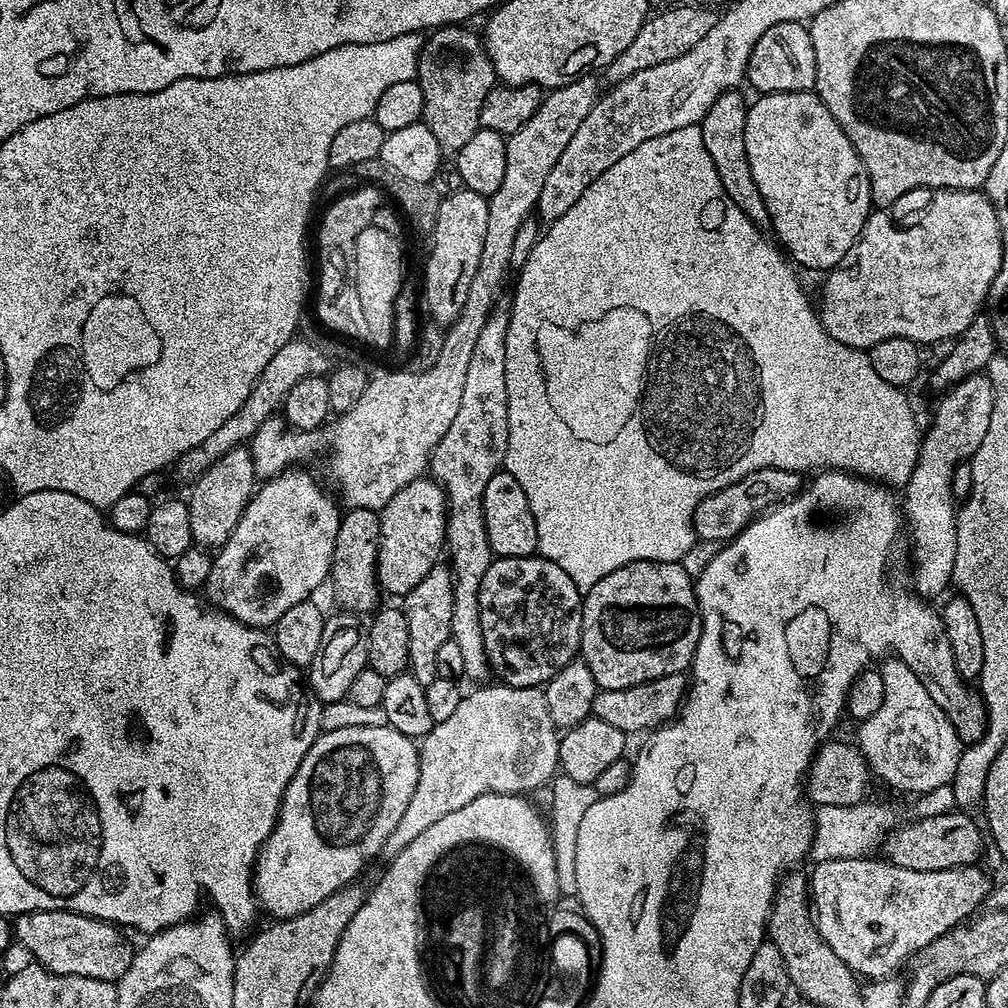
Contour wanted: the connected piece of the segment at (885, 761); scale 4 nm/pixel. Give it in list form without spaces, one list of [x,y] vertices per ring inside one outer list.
[[[884,658],[879,661],[878,671],[884,687],[882,706],[878,706],[878,710],[874,710],[874,714],[870,714],[870,718],[859,725],[858,747],[860,753],[868,760],[869,768],[879,779],[881,776],[890,787],[897,788],[900,792],[923,794],[938,786],[951,784],[954,770],[958,770],[962,741],[950,718],[941,710],[939,699],[930,694],[930,690],[920,680],[920,676],[914,674],[914,670],[906,666],[906,662],[895,658]]]

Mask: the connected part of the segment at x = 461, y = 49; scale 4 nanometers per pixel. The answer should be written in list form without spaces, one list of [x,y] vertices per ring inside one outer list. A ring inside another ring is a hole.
[[[468,26],[435,29],[420,51],[415,80],[422,86],[422,123],[434,133],[441,153],[455,154],[462,150],[481,128],[482,102],[486,102],[486,94],[498,83],[481,37],[477,33],[475,36]]]

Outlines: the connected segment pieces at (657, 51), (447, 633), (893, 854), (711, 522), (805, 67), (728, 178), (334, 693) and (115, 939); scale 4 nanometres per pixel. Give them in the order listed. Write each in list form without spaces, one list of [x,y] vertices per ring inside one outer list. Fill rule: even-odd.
[[[699,3],[679,4],[657,11],[645,19],[638,34],[634,34],[634,42],[630,42],[630,46],[626,46],[626,50],[622,50],[618,58],[608,63],[606,75],[609,85],[630,78],[630,74],[638,74],[638,70],[647,70],[649,66],[659,66],[662,62],[670,62],[670,58],[679,58],[681,54],[686,54],[686,50],[693,48],[718,18],[713,9],[703,7]]]
[[[444,562],[436,564],[434,570],[430,570],[430,574],[426,574],[426,578],[422,578],[422,582],[418,582],[418,586],[414,586],[414,590],[403,597],[402,607],[406,614],[406,626],[410,626],[408,671],[425,688],[436,680],[438,649],[452,638],[450,618],[454,608],[454,590],[451,567]]]
[[[953,810],[937,816],[912,818],[909,824],[901,823],[885,836],[882,845],[883,855],[891,860],[894,866],[923,872],[967,868],[975,865],[979,861],[976,859],[980,856],[982,828],[979,823],[976,825],[968,816],[971,815],[967,811]]]
[[[763,468],[746,474],[737,484],[726,486],[698,502],[694,510],[692,525],[696,531],[697,541],[709,540],[719,545],[721,542],[733,540],[740,531],[758,516],[763,516],[770,508],[785,500],[792,499],[802,488],[801,473],[777,468]]]
[[[778,22],[778,26],[770,26],[770,30],[766,30],[766,34],[762,34],[762,38],[758,38],[758,42],[754,46],[754,50],[750,54],[750,62],[748,63],[747,83],[753,84],[760,94],[769,92],[810,92],[816,87],[816,63],[814,62],[814,42],[812,41],[811,31],[801,22]]]
[[[739,91],[724,92],[706,110],[704,119],[700,121],[702,142],[706,142],[706,151],[714,162],[714,170],[718,170],[718,179],[726,190],[730,202],[754,222],[759,232],[768,234],[772,232],[772,219],[766,210],[766,202],[754,183],[754,174],[750,174],[750,158],[746,158],[746,114],[748,104],[740,97]]]
[[[347,610],[337,611],[337,616],[329,615],[324,622],[322,630],[322,646],[318,646],[318,654],[314,654],[314,662],[306,669],[306,684],[313,696],[320,701],[321,705],[330,702],[338,702],[347,697],[350,685],[354,683],[354,678],[362,674],[362,670],[368,667],[368,655],[366,654],[366,624],[359,615]]]
[[[28,912],[15,917],[14,936],[35,963],[59,976],[81,976],[113,982],[130,970],[134,948],[124,941],[125,933],[107,920],[95,920],[81,912]]]

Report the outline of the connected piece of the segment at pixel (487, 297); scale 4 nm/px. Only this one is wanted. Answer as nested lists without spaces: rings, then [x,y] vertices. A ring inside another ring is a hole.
[[[595,75],[580,76],[574,82],[570,82],[561,88],[553,88],[545,95],[538,110],[514,135],[506,140],[506,174],[502,178],[498,190],[488,197],[488,209],[490,215],[486,221],[486,238],[482,241],[482,258],[478,258],[478,270],[474,270],[474,278],[470,281],[470,287],[466,290],[466,302],[462,302],[462,310],[453,324],[447,325],[442,342],[442,354],[430,370],[414,372],[380,372],[371,377],[368,382],[369,393],[366,397],[366,406],[351,408],[348,412],[341,412],[335,418],[329,419],[323,428],[315,428],[307,432],[291,428],[283,418],[283,415],[275,414],[252,435],[250,451],[254,470],[257,477],[271,478],[280,472],[304,466],[307,460],[320,456],[325,452],[328,455],[328,472],[336,483],[335,491],[339,499],[348,508],[374,508],[381,509],[410,482],[421,479],[428,467],[428,459],[432,456],[434,446],[442,442],[442,434],[450,430],[450,422],[458,415],[458,406],[462,403],[462,389],[466,383],[466,370],[470,366],[470,357],[474,351],[474,345],[478,342],[478,333],[486,324],[486,318],[492,311],[500,293],[500,283],[504,275],[510,272],[510,249],[514,247],[514,237],[518,235],[518,229],[526,217],[536,212],[536,203],[542,194],[542,186],[546,183],[546,177],[550,174],[554,162],[558,162],[562,150],[574,138],[574,130],[582,126],[582,118],[590,114],[590,110],[596,105],[602,95],[602,87],[596,81]]]

